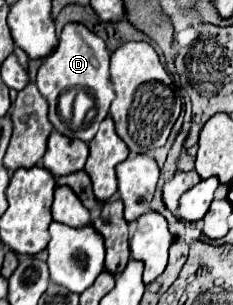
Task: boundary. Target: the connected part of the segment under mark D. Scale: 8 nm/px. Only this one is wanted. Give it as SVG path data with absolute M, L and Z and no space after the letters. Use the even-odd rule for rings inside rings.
M66 24L66 28L62 30L60 34L60 42L58 42L58 48L46 56L42 60L42 66L38 68L38 76L36 76L36 86L40 90L40 94L48 100L48 106L50 106L50 122L54 126L56 132L60 132L62 136L68 136L68 138L78 138L82 142L90 142L94 138L94 134L98 132L98 124L108 116L108 108L110 108L110 102L114 100L114 92L110 88L110 82L108 82L108 66L110 66L110 52L106 50L106 44L102 38L98 38L96 34L92 34L86 26L82 24ZM70 88L82 88L82 90L90 90L90 94L94 96L96 100L96 118L94 122L90 124L88 130L70 130L68 124L64 124L58 114L56 114L56 104L58 104L58 98L62 92L70 90Z

